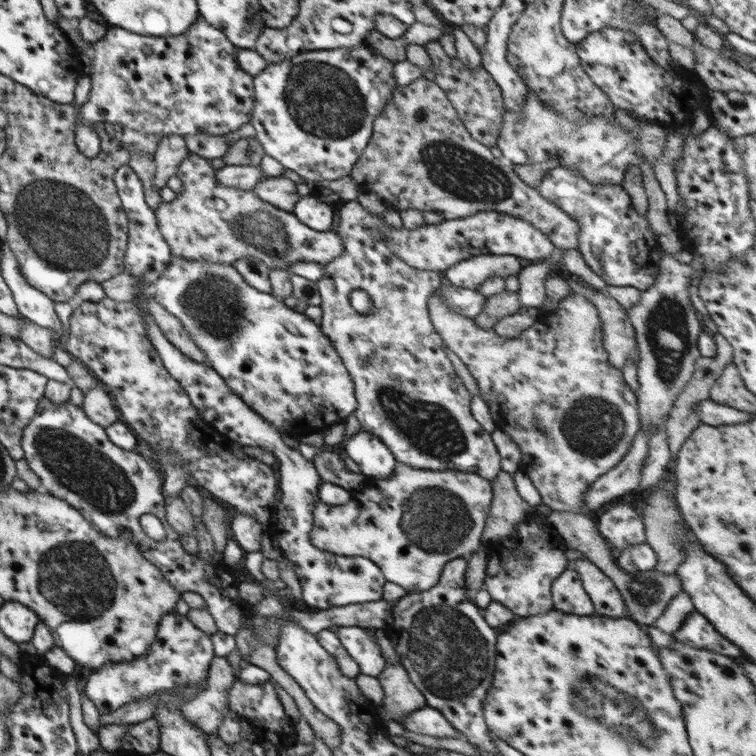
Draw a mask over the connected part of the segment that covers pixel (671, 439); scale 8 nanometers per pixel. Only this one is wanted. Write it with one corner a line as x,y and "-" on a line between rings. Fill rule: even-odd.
717,336
717,343
719,346
714,358
698,358
694,375
690,378
688,385
685,385
684,390
676,396
672,413
665,424
668,450
670,450
670,454
672,454
673,458
677,456
680,447
682,447
684,441
690,437
694,428
700,424
698,421
699,417
695,414
695,406
709,398
710,390
717,382
717,379
722,375
726,364
732,363
732,346
722,336

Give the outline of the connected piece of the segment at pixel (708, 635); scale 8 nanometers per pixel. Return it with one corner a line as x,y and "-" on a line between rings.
696,610
673,633
673,638
682,641
682,643
688,643
692,647
708,649
735,659
744,659
742,649
730,642
725,636
722,636
714,628
714,625

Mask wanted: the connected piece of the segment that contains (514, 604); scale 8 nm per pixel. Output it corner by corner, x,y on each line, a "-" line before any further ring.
548,519
520,520
520,524
516,524
516,528
510,535
487,546
491,557
487,560
487,573
483,580
483,587
488,589
493,601
508,607
518,618
536,616
554,608
550,590
552,581
568,568
570,561
564,554
566,547
561,540
561,536
557,534
556,528
548,522

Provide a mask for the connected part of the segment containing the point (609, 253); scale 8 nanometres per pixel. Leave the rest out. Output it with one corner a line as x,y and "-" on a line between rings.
558,166
546,170
535,189
540,196
558,205
580,225
580,244
576,249
607,286
634,286
643,291
654,285
660,273
658,268
661,259
660,254
652,258
650,252
660,248
660,244
647,216
640,216
636,212
623,184
592,184
574,168

